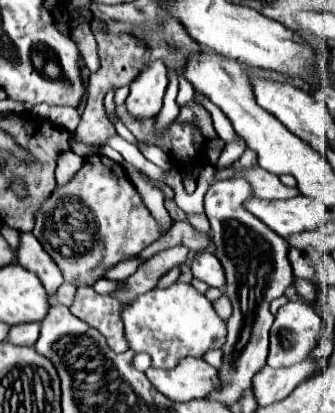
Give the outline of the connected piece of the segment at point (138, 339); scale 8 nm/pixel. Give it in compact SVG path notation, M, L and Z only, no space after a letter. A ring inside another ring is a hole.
M175 281L165 289L151 289L135 301L123 305L121 319L125 323L125 337L129 347L137 353L145 351L153 359L153 367L171 369L179 359L193 355L203 357L209 349L219 349L225 343L225 321L215 313L209 299L193 289L189 283Z

